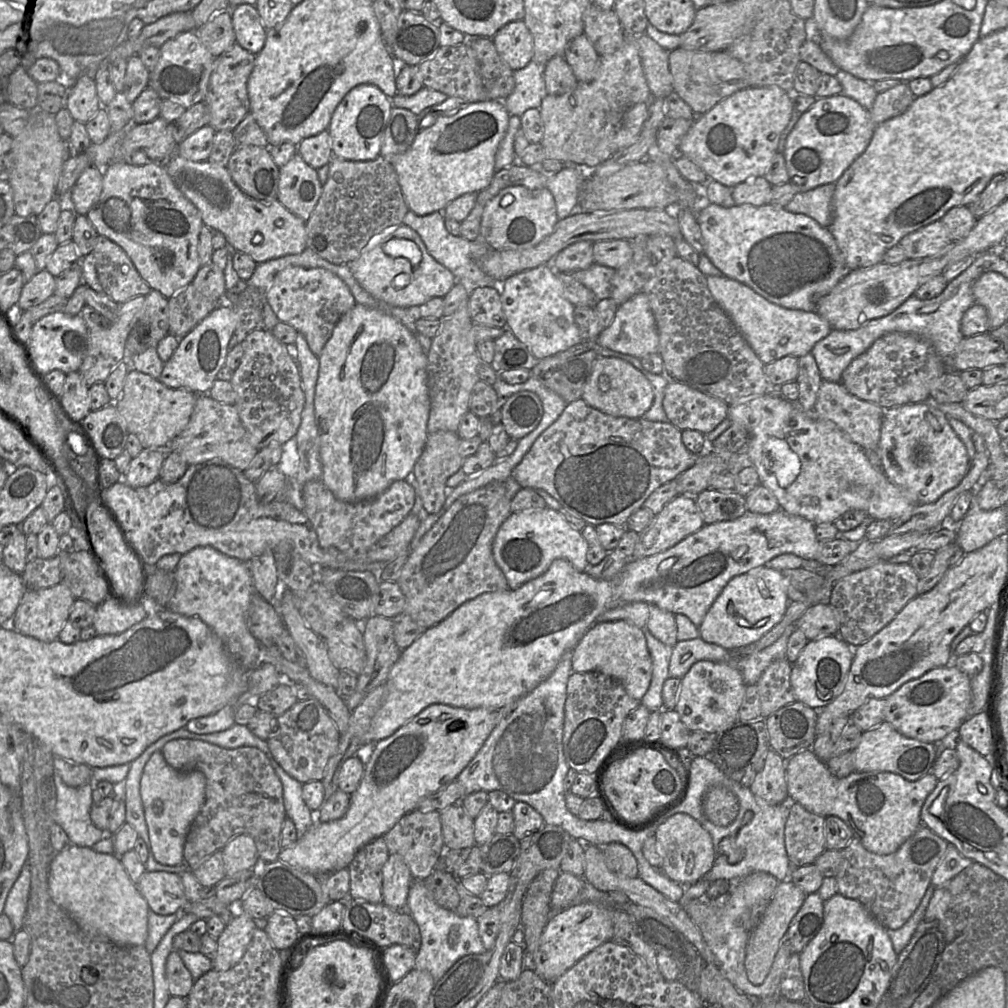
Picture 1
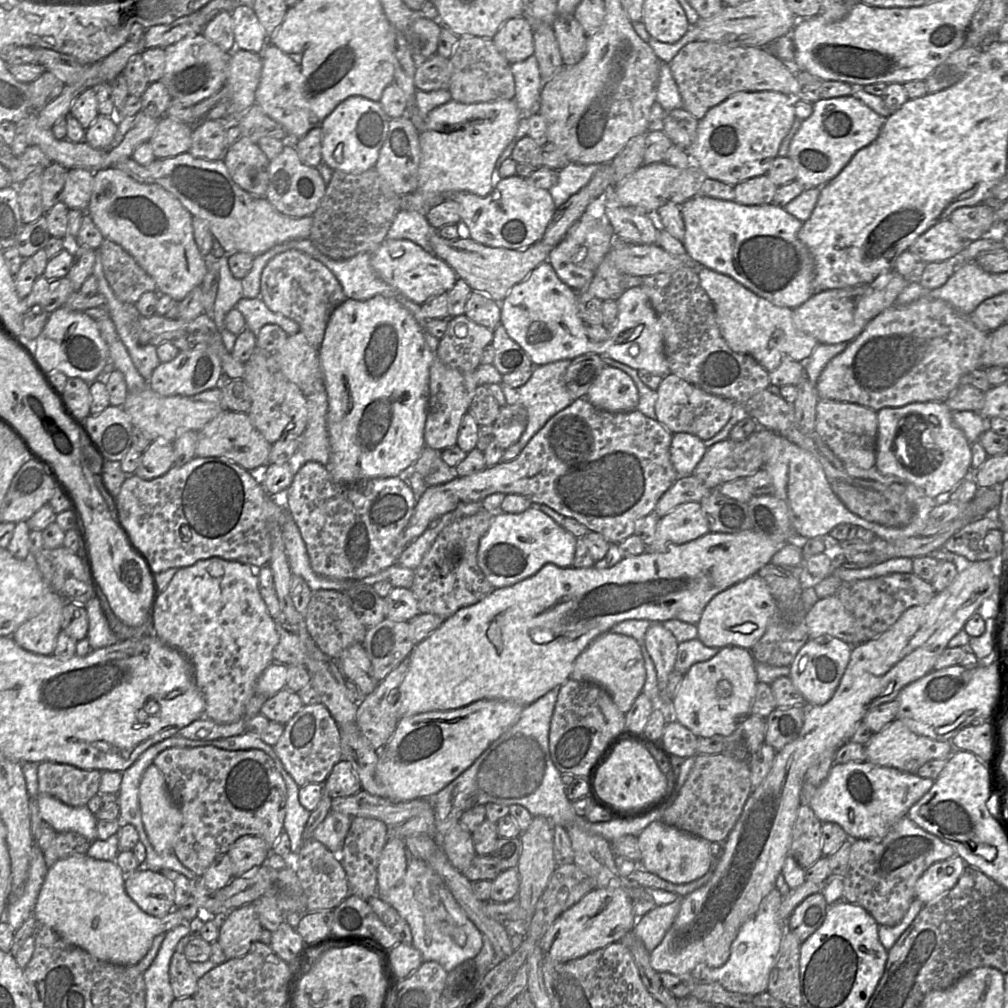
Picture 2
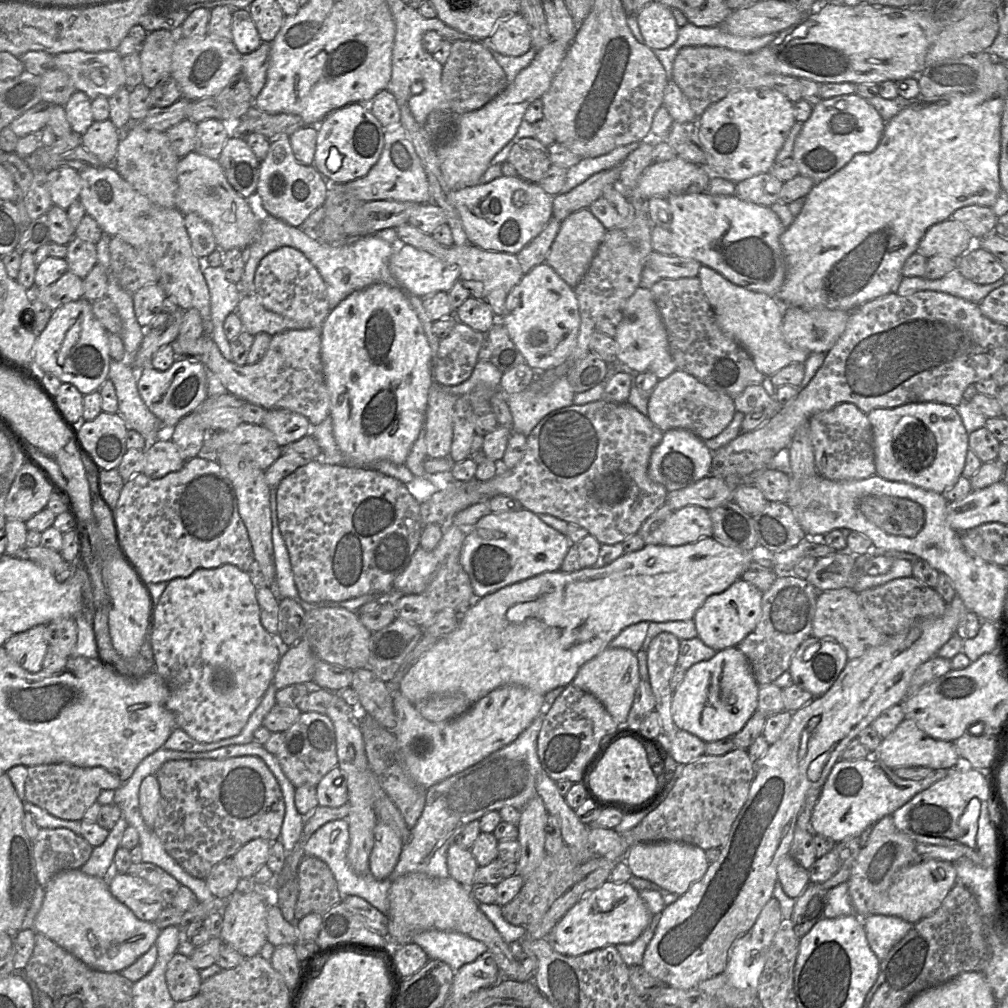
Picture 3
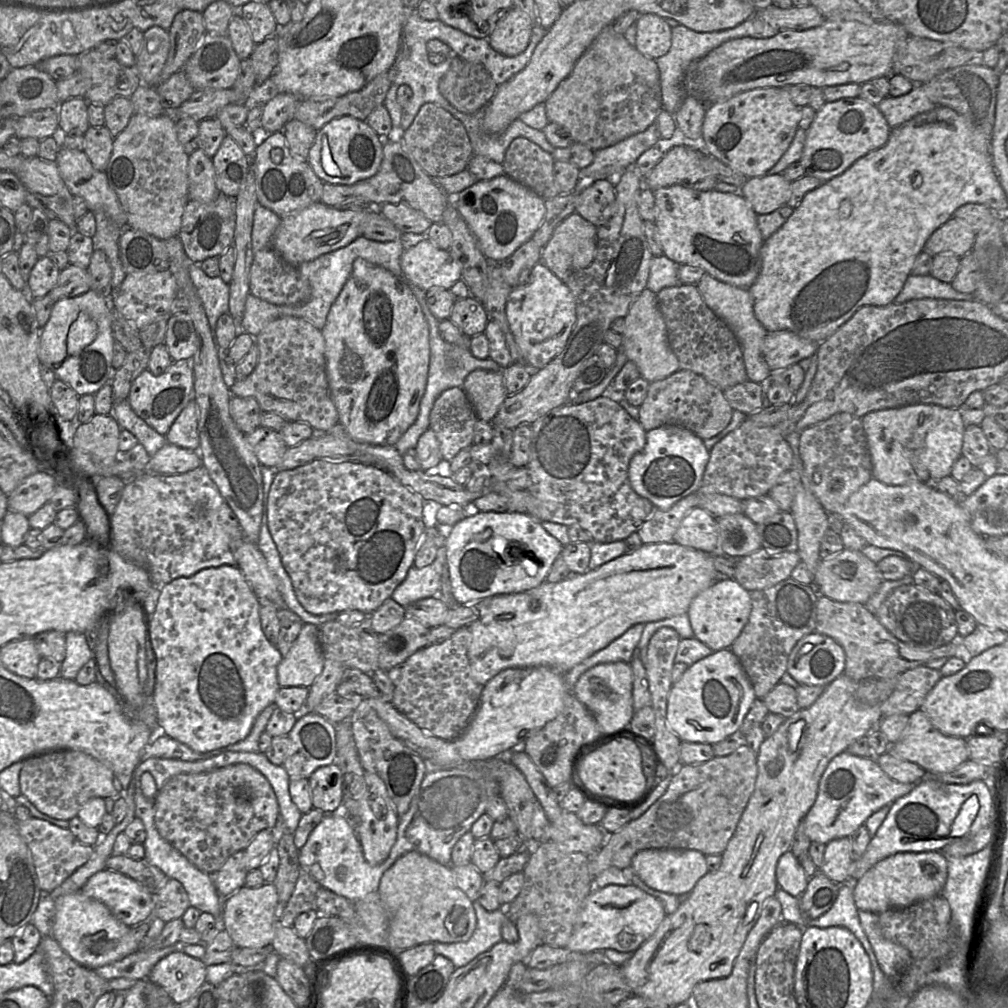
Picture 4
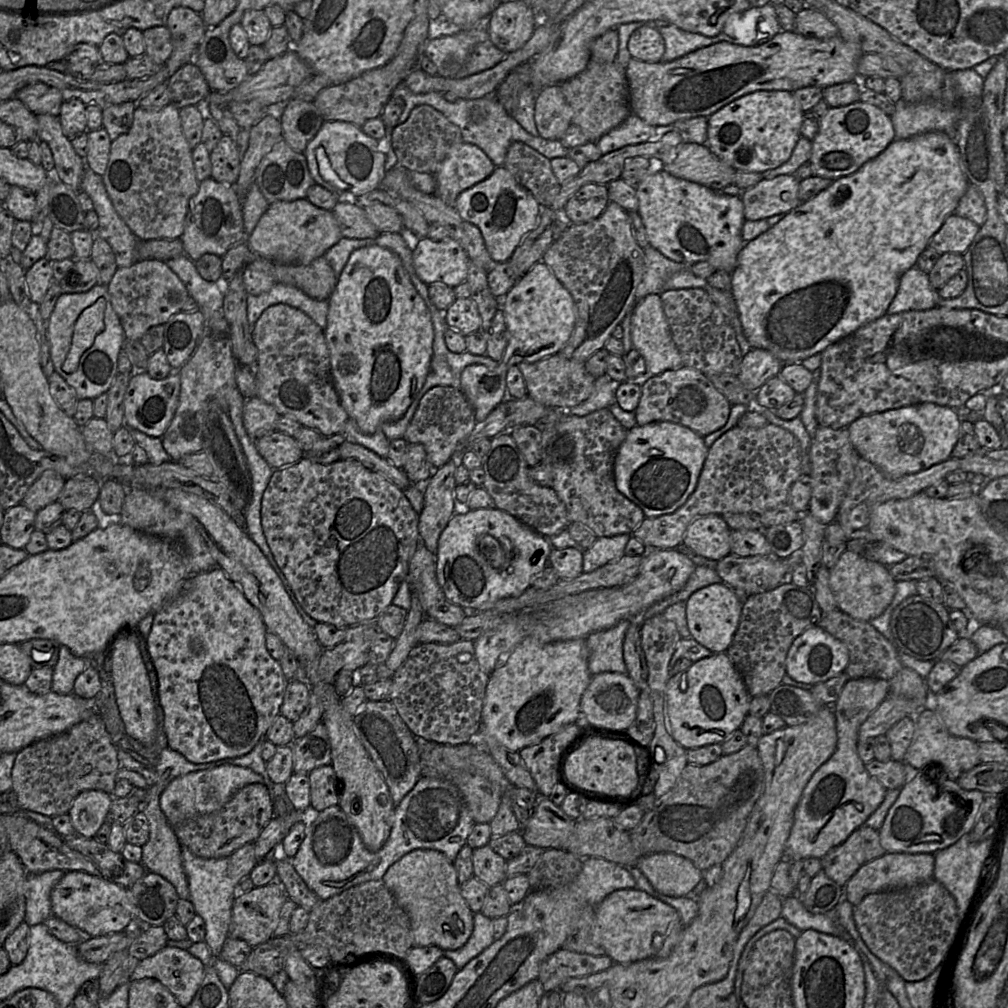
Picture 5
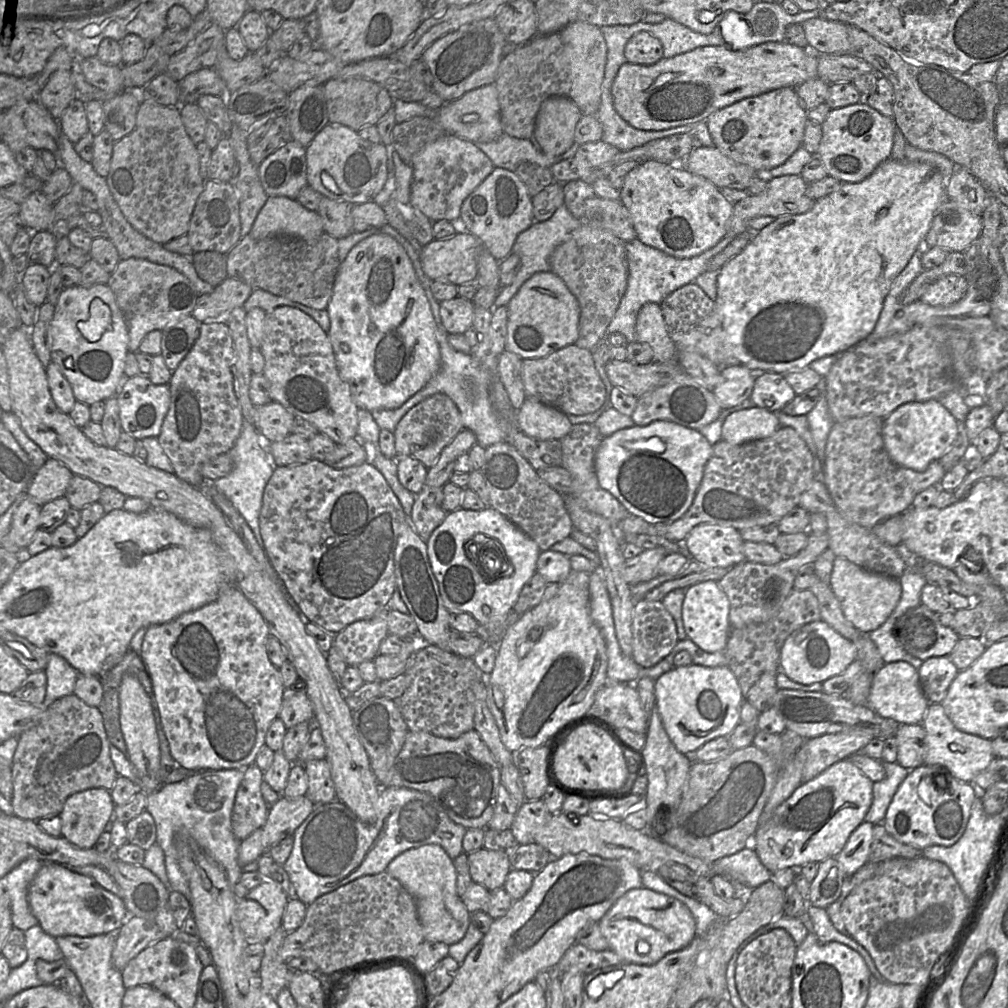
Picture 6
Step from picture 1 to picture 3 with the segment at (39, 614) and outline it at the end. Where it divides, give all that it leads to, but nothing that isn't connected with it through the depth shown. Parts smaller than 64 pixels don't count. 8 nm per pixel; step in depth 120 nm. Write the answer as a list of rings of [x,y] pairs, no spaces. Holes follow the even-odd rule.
[[[38,624],[10,637],[3,645],[8,655],[31,673],[42,670],[48,643],[45,639],[47,624]]]

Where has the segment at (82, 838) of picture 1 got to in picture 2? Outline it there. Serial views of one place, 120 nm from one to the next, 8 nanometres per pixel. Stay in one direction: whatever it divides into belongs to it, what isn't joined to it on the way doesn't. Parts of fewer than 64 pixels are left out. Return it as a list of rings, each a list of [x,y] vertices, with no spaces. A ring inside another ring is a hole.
[[[39,794],[36,804],[41,819],[51,825],[57,833],[72,831],[90,842],[97,839],[98,820],[87,805],[71,807],[47,794]]]

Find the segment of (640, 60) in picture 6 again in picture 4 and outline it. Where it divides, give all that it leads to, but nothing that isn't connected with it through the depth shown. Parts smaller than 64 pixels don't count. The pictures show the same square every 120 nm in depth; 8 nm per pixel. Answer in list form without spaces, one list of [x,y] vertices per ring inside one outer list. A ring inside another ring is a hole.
[[[640,14],[636,23],[634,47],[643,55],[657,59],[665,55],[672,41],[672,27],[656,14]]]

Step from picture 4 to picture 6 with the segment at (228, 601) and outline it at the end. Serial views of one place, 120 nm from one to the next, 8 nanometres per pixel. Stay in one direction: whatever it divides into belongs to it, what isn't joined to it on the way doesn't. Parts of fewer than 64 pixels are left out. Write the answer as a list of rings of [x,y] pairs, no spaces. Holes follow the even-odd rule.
[[[223,583],[213,602],[167,623],[151,625],[140,657],[151,679],[161,724],[178,766],[192,771],[240,769],[254,764],[273,720],[280,712],[283,686],[280,670],[267,655],[269,628],[257,608],[234,584]]]

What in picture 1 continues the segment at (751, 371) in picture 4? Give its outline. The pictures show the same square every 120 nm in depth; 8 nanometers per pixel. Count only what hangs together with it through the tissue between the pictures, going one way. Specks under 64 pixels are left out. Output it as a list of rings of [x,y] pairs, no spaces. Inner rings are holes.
[[[724,275],[707,276],[707,286],[764,365],[785,356],[804,356],[832,331],[830,324],[816,311],[781,307],[767,301],[749,286]]]

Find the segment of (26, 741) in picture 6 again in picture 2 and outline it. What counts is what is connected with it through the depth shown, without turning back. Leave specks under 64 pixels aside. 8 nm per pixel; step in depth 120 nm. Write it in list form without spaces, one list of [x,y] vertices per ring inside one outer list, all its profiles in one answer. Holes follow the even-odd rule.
[[[45,761],[37,766],[38,790],[68,806],[81,807],[98,793],[101,775],[98,770]]]

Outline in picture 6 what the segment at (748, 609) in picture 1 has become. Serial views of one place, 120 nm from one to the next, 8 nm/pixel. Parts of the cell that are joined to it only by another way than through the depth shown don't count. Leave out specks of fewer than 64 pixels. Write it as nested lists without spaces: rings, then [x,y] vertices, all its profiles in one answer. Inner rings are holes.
[[[703,581],[685,589],[682,619],[688,639],[708,653],[725,651],[731,632],[729,610],[728,597],[719,586],[718,581]]]

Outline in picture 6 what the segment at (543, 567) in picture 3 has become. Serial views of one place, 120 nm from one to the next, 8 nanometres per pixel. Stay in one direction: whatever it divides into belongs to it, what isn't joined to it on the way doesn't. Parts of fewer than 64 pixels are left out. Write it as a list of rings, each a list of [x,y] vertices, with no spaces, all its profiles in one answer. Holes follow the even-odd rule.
[[[486,507],[482,510],[458,508],[448,512],[442,523],[431,533],[426,546],[428,559],[447,610],[450,613],[472,615],[480,627],[490,632],[491,641],[500,641],[502,624],[508,622],[508,615],[512,612],[523,586],[536,573],[537,560],[541,553],[538,544],[500,512]],[[479,533],[499,540],[513,567],[509,576],[503,576],[493,584],[487,584],[483,580],[465,553],[465,543]]]

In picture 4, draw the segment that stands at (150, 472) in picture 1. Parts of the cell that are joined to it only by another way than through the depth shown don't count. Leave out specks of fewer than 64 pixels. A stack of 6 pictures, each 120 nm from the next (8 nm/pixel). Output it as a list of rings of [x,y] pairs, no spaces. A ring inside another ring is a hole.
[[[167,442],[150,457],[147,470],[162,475],[179,475],[201,465],[198,451],[187,450]]]

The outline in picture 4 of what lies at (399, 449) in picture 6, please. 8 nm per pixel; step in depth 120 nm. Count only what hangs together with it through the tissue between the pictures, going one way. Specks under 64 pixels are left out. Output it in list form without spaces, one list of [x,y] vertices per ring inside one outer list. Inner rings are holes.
[[[450,388],[443,391],[435,400],[429,415],[429,429],[431,429],[439,442],[442,462],[449,462],[462,449],[473,444],[474,426],[477,421],[476,412],[462,388]]]

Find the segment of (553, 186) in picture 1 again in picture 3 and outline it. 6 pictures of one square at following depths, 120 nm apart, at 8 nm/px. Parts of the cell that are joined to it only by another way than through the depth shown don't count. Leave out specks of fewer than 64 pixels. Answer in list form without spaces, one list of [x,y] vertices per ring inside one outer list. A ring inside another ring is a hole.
[[[633,142],[597,157],[582,158],[576,165],[568,168],[561,193],[569,192],[600,171],[619,166],[639,145],[640,142]]]

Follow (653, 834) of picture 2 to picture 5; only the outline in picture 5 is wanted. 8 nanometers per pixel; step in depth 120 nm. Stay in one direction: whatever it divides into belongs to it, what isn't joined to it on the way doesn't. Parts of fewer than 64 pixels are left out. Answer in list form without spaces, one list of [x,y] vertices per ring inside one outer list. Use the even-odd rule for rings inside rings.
[[[674,853],[648,854],[640,857],[635,866],[656,891],[666,896],[690,896],[704,885],[704,872]]]

